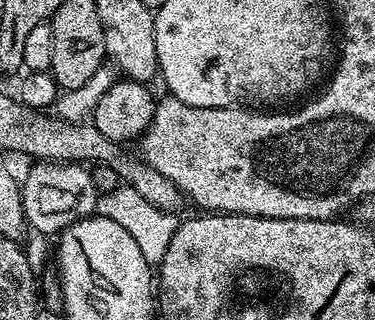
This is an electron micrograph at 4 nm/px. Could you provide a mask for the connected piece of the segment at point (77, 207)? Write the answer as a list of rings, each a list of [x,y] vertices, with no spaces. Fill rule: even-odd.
[[[37,161],[34,167],[26,173],[21,183],[21,204],[25,214],[26,224],[33,227],[41,235],[53,235],[66,231],[76,219],[87,219],[97,210],[97,196],[99,192],[93,184],[93,176],[88,166],[80,163],[66,163],[64,161]]]

